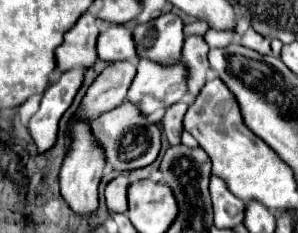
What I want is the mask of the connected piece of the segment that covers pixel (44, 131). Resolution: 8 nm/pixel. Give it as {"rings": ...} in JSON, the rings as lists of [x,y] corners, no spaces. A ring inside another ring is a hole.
{"rings":[[[72,69],[62,73],[60,79],[44,91],[40,109],[32,115],[28,125],[30,135],[40,151],[46,151],[54,145],[58,135],[58,121],[64,115],[64,111],[72,105],[78,89],[82,87],[82,81],[84,71]]]}

